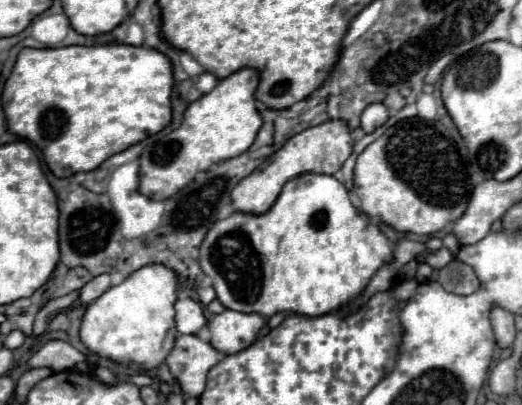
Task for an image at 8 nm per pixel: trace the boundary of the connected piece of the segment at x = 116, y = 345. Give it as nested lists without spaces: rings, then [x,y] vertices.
[[[148,265],[134,271],[120,285],[108,289],[102,297],[88,305],[80,325],[80,341],[90,353],[130,365],[132,371],[156,369],[164,363],[178,335],[174,327],[176,289],[178,279],[174,271],[164,265]]]

